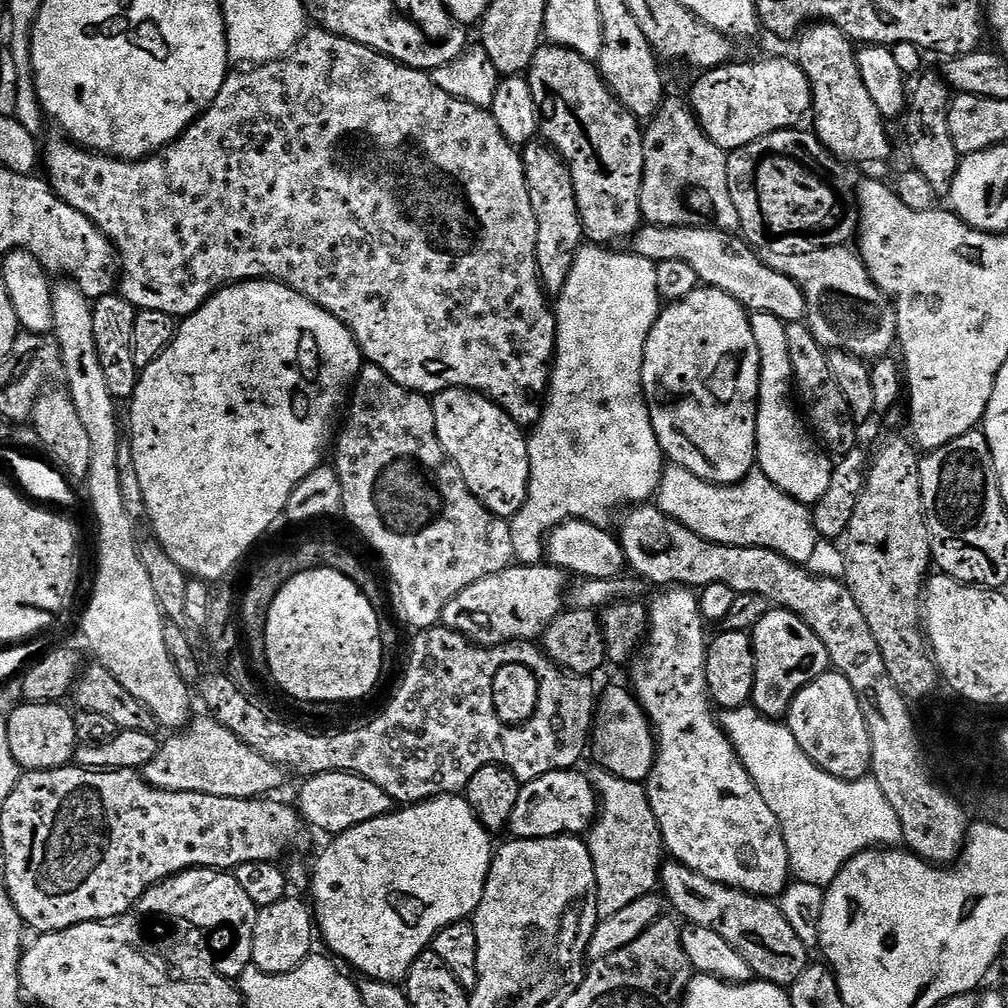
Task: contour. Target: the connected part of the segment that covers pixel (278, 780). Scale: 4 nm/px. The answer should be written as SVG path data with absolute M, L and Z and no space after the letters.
M211 714L197 715L183 730L161 743L160 753L143 768L148 783L167 792L214 794L218 798L255 800L284 784L285 769L258 754Z

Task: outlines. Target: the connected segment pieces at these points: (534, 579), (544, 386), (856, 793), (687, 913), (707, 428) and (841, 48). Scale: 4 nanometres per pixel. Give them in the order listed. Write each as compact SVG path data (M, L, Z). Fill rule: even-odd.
M548 562L520 564L502 570L498 574L490 574L490 578L482 578L482 582L474 582L474 586L466 586L466 590L462 590L462 594L458 594L458 598L454 598L450 606L446 606L443 627L454 630L481 646L506 644L513 640L535 641L544 629L565 611L566 593L569 591L568 579L570 579L568 572L555 568Z
M316 26L308 30L304 39L291 52L291 55L284 57L283 60L270 61L269 64L258 64L249 67L244 72L229 71L228 77L224 79L222 90L218 98L214 100L207 111L203 113L167 148L163 148L156 155L148 157L147 160L118 160L114 156L105 156L88 151L78 144L73 144L67 138L52 140L42 152L43 167L48 167L47 179L52 185L52 189L74 210L86 214L90 222L94 222L105 232L116 246L116 255L120 257L122 275L118 281L119 295L129 300L138 310L162 310L162 314L170 314L177 318L193 316L198 309L216 292L222 288L227 288L230 284L240 284L244 280L276 280L280 284L290 286L296 292L306 298L310 298L318 306L322 306L334 318L338 318L354 334L360 344L360 351L363 359L369 364L378 366L388 376L389 380L403 388L408 388L412 392L422 392L425 394L435 394L445 392L451 388L468 388L472 392L483 392L489 400L500 405L514 418L516 423L521 426L535 426L544 412L546 397L550 392L552 382L552 366L556 359L556 314L550 307L549 297L544 291L544 286L540 282L540 271L538 270L538 218L534 210L534 202L530 202L530 190L528 189L528 171L524 168L524 158L521 149L512 144L502 134L498 122L493 118L491 111L487 108L480 108L472 105L468 101L462 101L458 97L452 97L442 90L442 87L432 81L431 75L421 72L419 68L411 68L405 64L399 64L397 60L392 60L389 56L384 56L381 52L376 52L370 46L362 46L345 36L339 36L333 32L325 32L323 28Z
M751 706L721 711L718 719L752 781L766 799L766 804L779 819L783 837L786 838L787 852L791 854L793 877L797 881L827 888L859 853L876 847L895 847L903 841L902 822L876 779L865 778L853 782L830 775L806 755L787 723L763 716Z
M668 862L661 867L658 884L661 889L664 887L662 895L681 921L706 926L706 930L718 930L718 934L746 958L753 977L791 986L810 967L810 949L798 938L775 899L728 888L679 862Z
M701 286L661 311L646 338L642 382L665 457L711 484L739 484L756 464L760 350L748 309L718 288Z
M816 22L800 33L798 43L794 56L812 87L810 116L816 119L814 131L819 140L833 156L845 162L857 160L860 164L880 164L890 159L892 140L884 125L886 118L874 104L863 81L854 41L838 30L838 26Z

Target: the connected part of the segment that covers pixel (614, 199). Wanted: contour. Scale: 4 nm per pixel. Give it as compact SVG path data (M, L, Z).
M542 46L534 54L526 79L530 90L534 90L534 102L540 111L539 135L568 163L585 237L596 246L616 246L619 240L636 236L642 227L644 133L641 121L612 93L599 67L569 48Z

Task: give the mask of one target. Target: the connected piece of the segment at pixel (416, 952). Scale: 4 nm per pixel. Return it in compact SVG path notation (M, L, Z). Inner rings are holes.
M460 794L454 796L435 796L433 800L424 800L421 804L409 804L407 806L401 807L399 810L393 810L387 812L384 816L374 818L370 822L362 822L362 826L354 826L350 830L346 830L345 832L339 833L339 835L337 835L335 839L333 839L336 841L334 841L333 844L330 845L329 848L321 854L320 861L318 861L316 864L316 869L313 867L310 872L310 889L312 888L313 900L311 900L311 903L314 905L314 924L315 927L318 929L319 935L321 932L321 934L324 935L325 942L328 943L329 950L327 949L327 951L331 953L333 957L339 958L341 961L343 961L345 965L347 965L346 963L353 964L353 966L361 972L359 974L361 977L370 980L382 980L385 982L403 981L405 977L407 977L408 971L410 971L411 968L414 966L414 962L418 959L419 956L421 956L423 952L425 952L429 945L431 945L432 940L441 932L443 928L445 928L446 926L450 926L451 924L453 924L454 922L458 922L459 920L468 920L469 918L475 917L476 911L478 910L478 906L482 902L482 894L486 890L486 882L488 881L488 875L490 874L490 870L492 869L494 844L492 848L491 839L493 840L493 837L490 835L488 829L482 826L482 822L474 814L474 810L468 804L467 799L465 799L465 797Z

